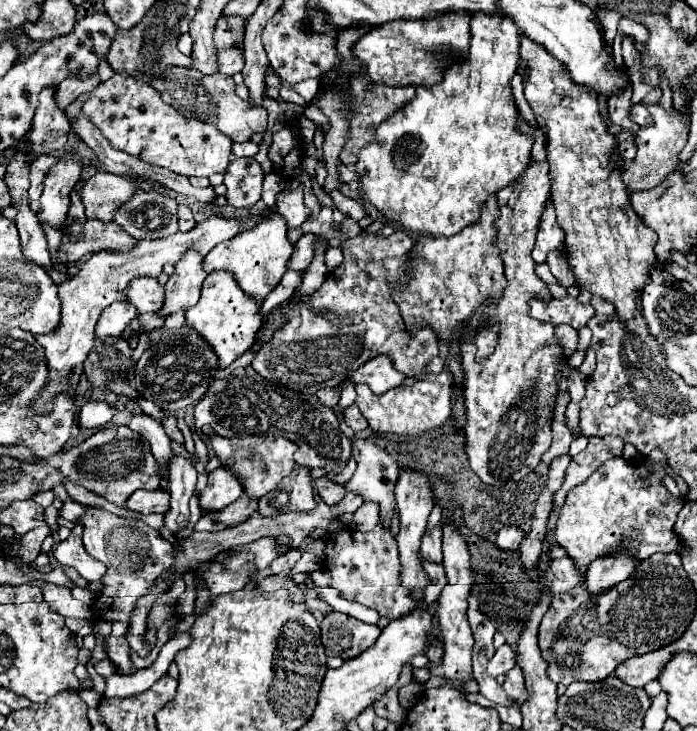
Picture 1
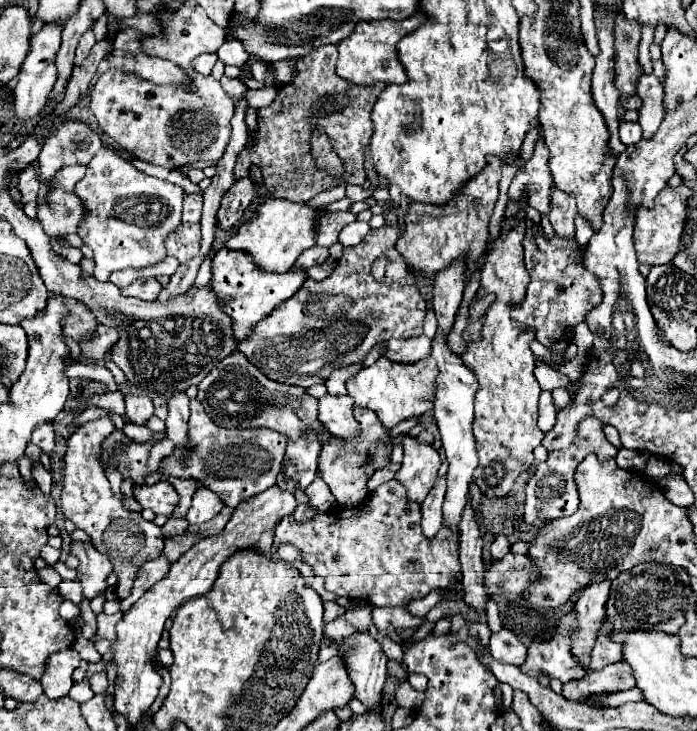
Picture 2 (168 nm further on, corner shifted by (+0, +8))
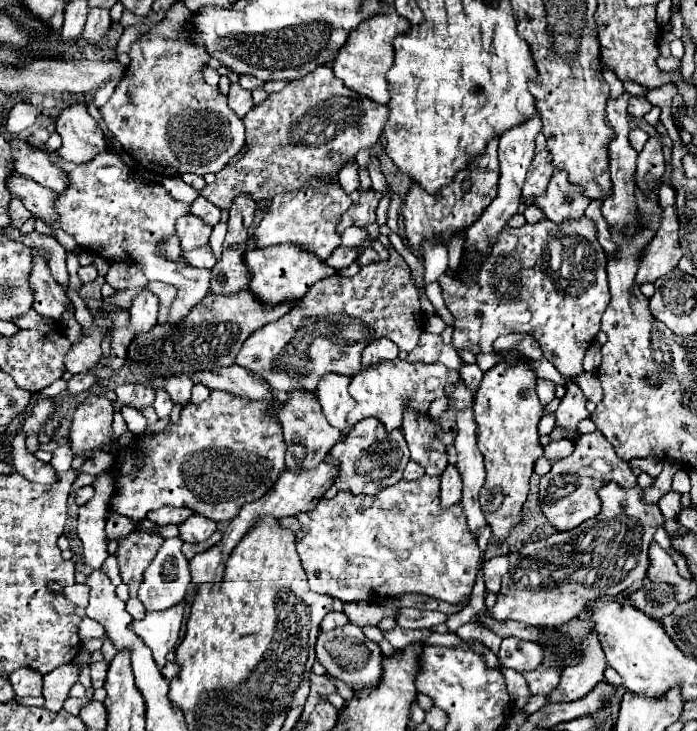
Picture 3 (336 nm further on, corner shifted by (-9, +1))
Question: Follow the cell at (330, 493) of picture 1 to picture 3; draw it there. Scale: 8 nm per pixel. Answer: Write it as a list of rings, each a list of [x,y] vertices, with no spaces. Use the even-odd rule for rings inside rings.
[[[370,417],[358,421],[350,433],[330,449],[330,455],[338,459],[338,475],[334,477],[334,487],[352,495],[378,495],[382,489],[398,483],[406,463],[410,461],[410,453],[404,437],[402,451],[392,451],[392,447],[396,447],[394,433],[388,433],[382,421]]]

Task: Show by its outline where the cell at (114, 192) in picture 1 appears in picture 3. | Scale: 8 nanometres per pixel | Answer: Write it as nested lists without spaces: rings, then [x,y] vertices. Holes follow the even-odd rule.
[[[20,137],[10,139],[10,147],[14,153],[16,171],[20,175],[30,177],[36,183],[40,183],[56,193],[64,193],[64,189],[68,189],[68,185],[70,185],[68,173],[64,173],[60,167],[56,167],[44,151],[28,151],[26,141]]]

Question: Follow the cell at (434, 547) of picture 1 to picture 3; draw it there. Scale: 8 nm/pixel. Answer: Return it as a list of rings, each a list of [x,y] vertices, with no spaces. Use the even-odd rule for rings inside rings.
[[[454,465],[446,467],[446,473],[440,477],[440,507],[446,511],[458,503],[462,495],[462,477]]]

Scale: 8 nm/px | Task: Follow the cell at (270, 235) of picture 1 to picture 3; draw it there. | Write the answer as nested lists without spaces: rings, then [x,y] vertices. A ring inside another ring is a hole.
[[[336,179],[332,181],[332,185],[312,181],[310,185],[304,185],[298,191],[282,193],[272,199],[268,213],[264,215],[262,223],[254,231],[254,243],[258,249],[280,245],[280,243],[292,243],[298,245],[302,251],[308,251],[324,261],[340,245],[340,235],[336,227],[342,219],[342,213],[346,213],[350,205],[352,199],[342,191]]]

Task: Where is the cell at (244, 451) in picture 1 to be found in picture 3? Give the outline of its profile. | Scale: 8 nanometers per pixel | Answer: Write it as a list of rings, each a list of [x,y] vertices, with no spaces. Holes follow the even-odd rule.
[[[212,391],[204,403],[186,405],[176,425],[170,425],[158,435],[134,441],[132,449],[142,447],[144,451],[148,451],[146,459],[140,459],[136,451],[130,451],[130,445],[120,447],[118,463],[114,463],[116,493],[110,501],[110,509],[114,513],[128,515],[134,521],[144,519],[148,511],[160,509],[164,505],[190,507],[204,517],[212,517],[214,521],[234,519],[244,503],[258,501],[262,495],[266,495],[274,487],[278,477],[286,471],[286,441],[280,425],[272,417],[266,417],[266,411],[268,405],[260,401],[242,401],[242,397],[232,397],[222,391]]]

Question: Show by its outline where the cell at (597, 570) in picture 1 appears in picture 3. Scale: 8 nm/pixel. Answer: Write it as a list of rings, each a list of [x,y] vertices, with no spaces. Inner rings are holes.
[[[592,631],[586,635],[582,643],[582,657],[576,659],[574,665],[562,669],[562,681],[558,689],[550,693],[550,703],[556,701],[576,701],[590,693],[596,683],[604,679],[606,655],[602,651],[598,633]]]

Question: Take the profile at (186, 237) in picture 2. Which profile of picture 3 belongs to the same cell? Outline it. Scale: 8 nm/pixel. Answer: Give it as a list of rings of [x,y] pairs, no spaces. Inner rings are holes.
[[[192,213],[182,217],[182,221],[178,221],[178,225],[176,225],[176,237],[180,239],[184,253],[208,245],[210,233],[212,233],[212,227],[206,225],[200,217],[196,217]]]

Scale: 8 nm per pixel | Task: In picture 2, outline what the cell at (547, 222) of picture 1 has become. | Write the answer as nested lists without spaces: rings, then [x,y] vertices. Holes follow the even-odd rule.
[[[539,134],[533,156],[521,166],[521,170],[515,174],[515,178],[509,186],[509,199],[518,200],[521,198],[521,194],[525,194],[529,198],[529,206],[537,208],[543,214],[549,212],[549,190],[553,186],[547,158],[549,158],[549,154],[547,154],[547,148]]]

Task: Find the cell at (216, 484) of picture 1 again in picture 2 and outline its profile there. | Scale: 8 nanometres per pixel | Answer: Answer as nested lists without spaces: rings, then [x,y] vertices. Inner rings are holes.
[[[199,488],[193,496],[193,504],[187,512],[187,522],[189,524],[203,524],[207,520],[211,520],[213,516],[217,516],[223,508],[223,502],[219,500],[217,494],[213,494],[211,490],[203,490]]]

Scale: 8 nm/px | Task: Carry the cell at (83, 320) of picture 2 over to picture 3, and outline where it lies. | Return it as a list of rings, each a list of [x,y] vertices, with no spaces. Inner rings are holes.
[[[34,253],[34,273],[30,273],[30,285],[36,289],[34,311],[54,321],[62,321],[64,313],[70,309],[70,299],[66,295],[66,289],[58,285],[54,277],[50,277],[46,261],[42,261],[38,253]]]

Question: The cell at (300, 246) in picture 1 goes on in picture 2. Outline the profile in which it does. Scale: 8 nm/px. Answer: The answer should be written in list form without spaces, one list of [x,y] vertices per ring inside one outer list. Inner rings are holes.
[[[329,212],[319,220],[317,226],[317,246],[331,246],[337,242],[337,236],[341,228],[349,222],[353,222],[357,214],[353,212]]]

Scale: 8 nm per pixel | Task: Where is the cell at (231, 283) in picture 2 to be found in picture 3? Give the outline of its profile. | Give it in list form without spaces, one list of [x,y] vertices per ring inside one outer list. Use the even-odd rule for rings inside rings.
[[[276,245],[272,249],[248,251],[244,255],[244,265],[250,273],[248,291],[256,295],[264,307],[278,307],[282,303],[300,301],[316,281],[336,273],[336,269],[328,267],[324,261],[318,261],[318,257],[310,257],[310,253],[294,249],[294,245]]]

